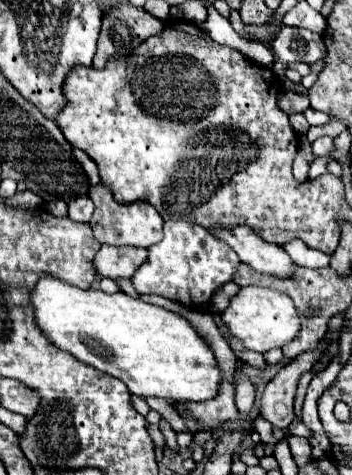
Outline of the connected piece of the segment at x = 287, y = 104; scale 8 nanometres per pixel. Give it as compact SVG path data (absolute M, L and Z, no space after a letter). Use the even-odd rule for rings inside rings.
M287 90L283 96L279 96L279 104L287 110L287 114L295 114L295 112L305 112L309 108L309 98L307 94L297 94Z

